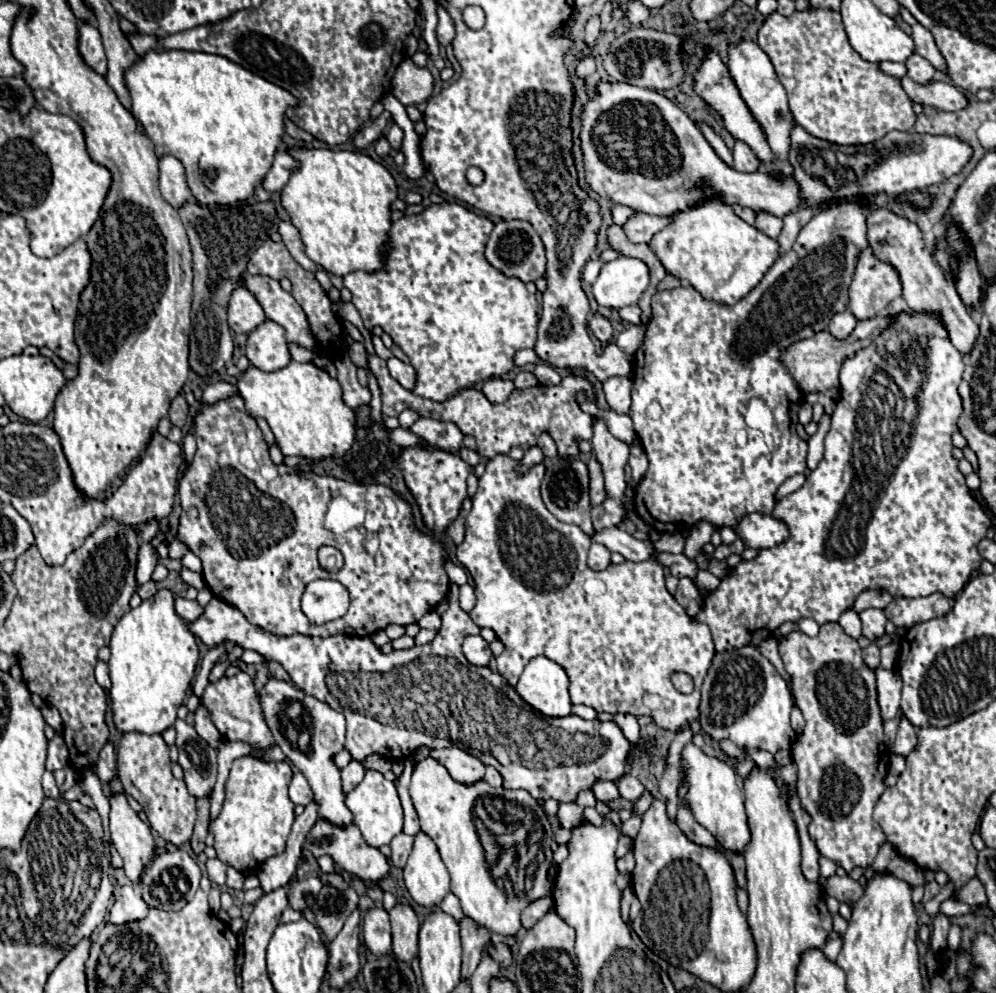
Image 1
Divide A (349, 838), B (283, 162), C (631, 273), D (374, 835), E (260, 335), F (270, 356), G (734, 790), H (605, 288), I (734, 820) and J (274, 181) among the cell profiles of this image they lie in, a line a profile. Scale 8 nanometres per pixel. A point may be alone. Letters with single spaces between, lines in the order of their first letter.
A
B J
C H
D
E F
G I

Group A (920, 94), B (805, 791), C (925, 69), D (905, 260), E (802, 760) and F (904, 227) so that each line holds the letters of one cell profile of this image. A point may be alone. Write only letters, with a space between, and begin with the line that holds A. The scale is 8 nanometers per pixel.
A
B E
C
D F

